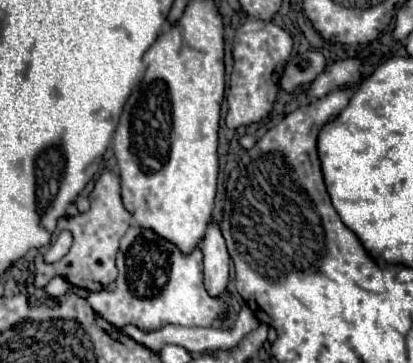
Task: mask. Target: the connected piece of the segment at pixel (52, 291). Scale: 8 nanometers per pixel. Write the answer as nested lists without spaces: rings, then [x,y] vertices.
[[[55,276],[47,286],[45,286],[45,290],[47,290],[47,294],[49,296],[53,296],[53,298],[59,298],[59,296],[63,296],[63,294],[67,294],[67,290],[69,290],[69,286],[67,286],[67,282],[65,282],[65,278],[61,278],[61,276]]]

